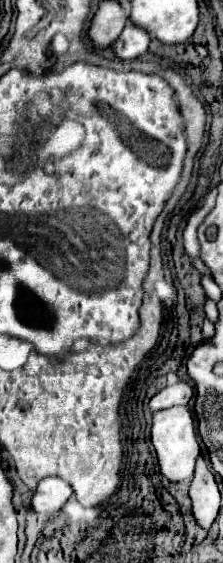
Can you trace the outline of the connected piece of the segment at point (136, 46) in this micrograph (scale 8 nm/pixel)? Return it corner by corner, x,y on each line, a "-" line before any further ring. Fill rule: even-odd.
128,22
128,26
122,30
120,38
114,44
114,52
122,58
122,60
134,60
138,56
142,56
148,50
150,44
150,34
148,30

